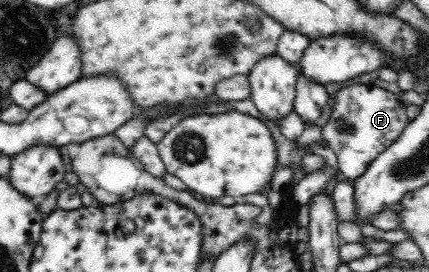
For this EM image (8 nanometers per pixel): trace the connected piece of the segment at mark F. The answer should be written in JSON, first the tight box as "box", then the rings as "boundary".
{"box":[322,85,409,180],"boundary":[[[371,85],[344,86],[333,97],[336,105],[334,105],[330,121],[323,126],[324,135],[322,138],[328,142],[328,146],[338,157],[337,166],[342,175],[355,180],[369,168],[370,163],[374,162],[380,153],[384,153],[390,145],[394,144],[394,141],[398,140],[398,137],[402,136],[404,129],[409,125],[409,120],[404,105],[400,105],[396,95],[386,89],[380,89],[380,87]]]}

